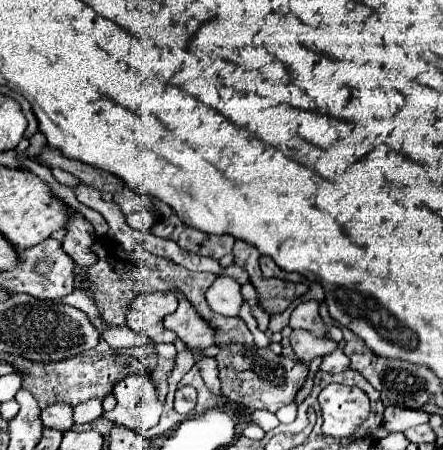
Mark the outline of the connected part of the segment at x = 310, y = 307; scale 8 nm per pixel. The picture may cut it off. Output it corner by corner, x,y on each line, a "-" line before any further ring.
304,301
304,303
296,305
296,309
292,311
292,317
290,317
290,327
292,329
296,329
296,327
308,329
316,335
322,335
326,331
334,341
340,341
342,331
338,331
336,327
324,325
324,321
318,315
318,307
320,307
320,301

